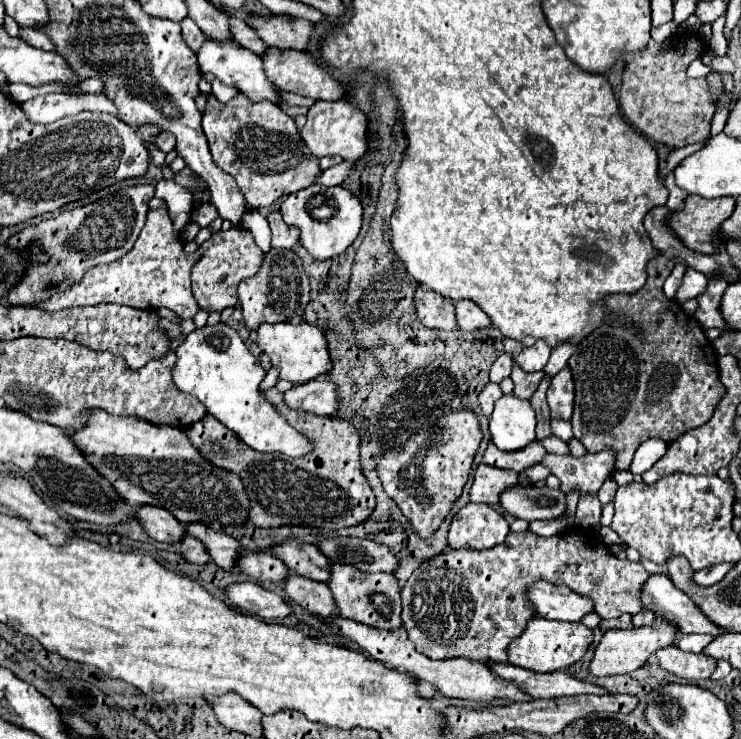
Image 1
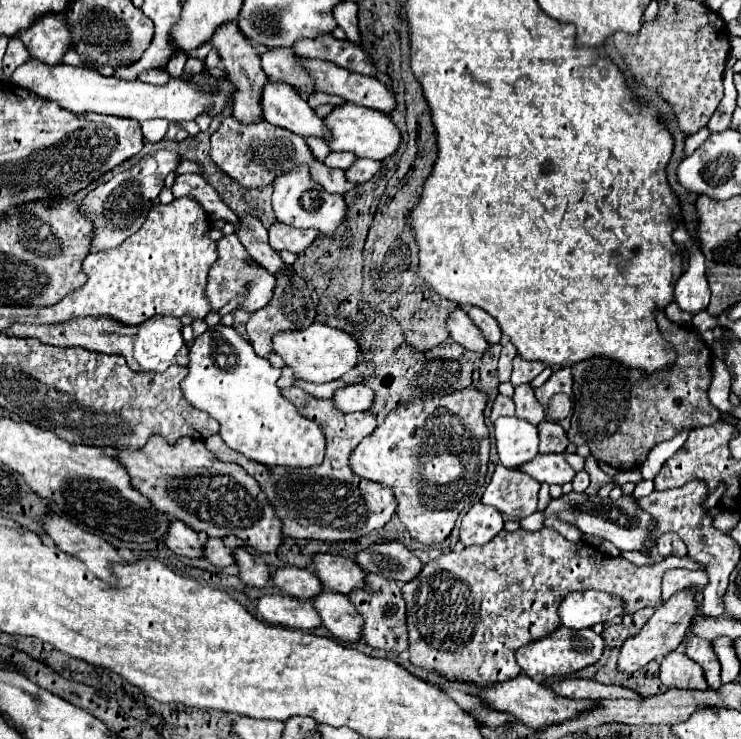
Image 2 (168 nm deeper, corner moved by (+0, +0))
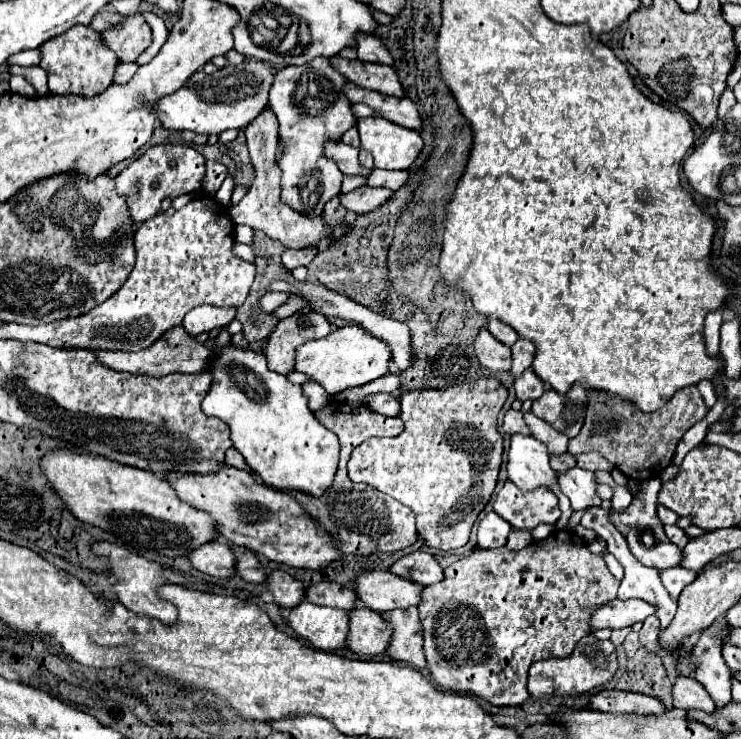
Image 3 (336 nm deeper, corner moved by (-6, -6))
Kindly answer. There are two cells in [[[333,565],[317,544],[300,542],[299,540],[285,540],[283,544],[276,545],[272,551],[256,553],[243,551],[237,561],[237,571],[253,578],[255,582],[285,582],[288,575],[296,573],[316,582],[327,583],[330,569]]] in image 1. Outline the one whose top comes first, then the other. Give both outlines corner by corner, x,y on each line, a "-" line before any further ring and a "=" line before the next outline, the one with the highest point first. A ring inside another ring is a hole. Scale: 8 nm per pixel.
285,540
272,548
272,554
284,562
291,573
304,576
316,582
327,583
333,565
317,544
=
243,551
237,561
237,571
253,578
255,582
285,582
291,570
271,551
256,553

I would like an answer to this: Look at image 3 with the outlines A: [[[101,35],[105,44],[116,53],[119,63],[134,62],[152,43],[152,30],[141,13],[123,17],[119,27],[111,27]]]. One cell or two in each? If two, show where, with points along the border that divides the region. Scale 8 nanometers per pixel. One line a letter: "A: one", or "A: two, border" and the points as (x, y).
A: one

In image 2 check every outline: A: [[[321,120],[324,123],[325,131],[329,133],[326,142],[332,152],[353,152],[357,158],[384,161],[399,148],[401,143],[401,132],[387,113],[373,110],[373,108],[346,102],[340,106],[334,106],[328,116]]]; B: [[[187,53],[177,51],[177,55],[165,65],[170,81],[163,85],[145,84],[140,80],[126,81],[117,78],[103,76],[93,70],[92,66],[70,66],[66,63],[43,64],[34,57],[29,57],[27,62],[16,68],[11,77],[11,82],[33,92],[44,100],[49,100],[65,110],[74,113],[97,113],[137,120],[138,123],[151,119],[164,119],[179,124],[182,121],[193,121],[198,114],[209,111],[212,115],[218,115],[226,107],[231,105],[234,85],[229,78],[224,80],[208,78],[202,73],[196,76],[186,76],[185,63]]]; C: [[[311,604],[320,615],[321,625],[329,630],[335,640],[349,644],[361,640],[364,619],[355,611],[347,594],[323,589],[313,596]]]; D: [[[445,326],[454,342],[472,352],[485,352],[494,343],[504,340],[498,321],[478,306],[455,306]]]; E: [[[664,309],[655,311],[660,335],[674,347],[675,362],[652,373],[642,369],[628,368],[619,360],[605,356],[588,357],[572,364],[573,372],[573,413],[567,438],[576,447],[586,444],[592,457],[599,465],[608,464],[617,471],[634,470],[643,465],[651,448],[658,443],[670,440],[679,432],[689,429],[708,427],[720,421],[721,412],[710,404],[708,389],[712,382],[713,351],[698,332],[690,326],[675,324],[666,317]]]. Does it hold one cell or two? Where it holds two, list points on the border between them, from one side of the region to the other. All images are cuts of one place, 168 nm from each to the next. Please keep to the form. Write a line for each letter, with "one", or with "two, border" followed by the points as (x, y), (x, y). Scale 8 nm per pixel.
A: one
B: one
C: one
D: two, border (466, 308), (469, 319), (491, 344)
E: one

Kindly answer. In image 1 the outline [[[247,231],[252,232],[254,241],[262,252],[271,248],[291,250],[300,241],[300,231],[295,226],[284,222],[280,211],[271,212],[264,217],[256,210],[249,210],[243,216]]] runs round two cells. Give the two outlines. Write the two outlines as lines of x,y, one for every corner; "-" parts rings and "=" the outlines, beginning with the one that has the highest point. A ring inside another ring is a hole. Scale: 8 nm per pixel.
249,210
243,216
243,223
246,225
247,231
252,232
254,241
262,252
267,253
271,249
271,230
268,225
267,217
262,216
256,210
=
280,211
271,212
267,221
271,230
271,248
291,250
300,241
300,231
286,224

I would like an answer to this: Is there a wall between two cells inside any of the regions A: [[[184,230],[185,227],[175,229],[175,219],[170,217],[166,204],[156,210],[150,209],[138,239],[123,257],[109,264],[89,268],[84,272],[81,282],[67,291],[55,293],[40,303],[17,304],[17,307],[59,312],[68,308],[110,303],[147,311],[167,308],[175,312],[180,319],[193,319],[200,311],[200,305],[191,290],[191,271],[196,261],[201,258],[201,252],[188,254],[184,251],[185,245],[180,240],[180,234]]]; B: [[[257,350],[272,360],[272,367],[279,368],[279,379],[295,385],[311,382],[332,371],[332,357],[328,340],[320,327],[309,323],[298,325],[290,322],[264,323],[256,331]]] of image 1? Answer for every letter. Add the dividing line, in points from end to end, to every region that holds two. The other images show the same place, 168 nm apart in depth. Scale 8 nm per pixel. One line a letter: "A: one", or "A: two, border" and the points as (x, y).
A: one
B: one

